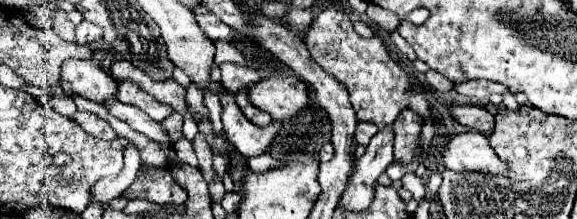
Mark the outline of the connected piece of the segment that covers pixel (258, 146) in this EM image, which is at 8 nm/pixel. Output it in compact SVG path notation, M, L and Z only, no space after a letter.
M225 91L225 95L221 95L219 99L221 99L221 109L223 109L221 111L223 131L225 131L227 139L245 157L263 155L267 151L267 147L271 145L273 137L279 133L281 123L273 121L269 127L255 127L251 121L245 119L241 109L237 107L233 93Z

